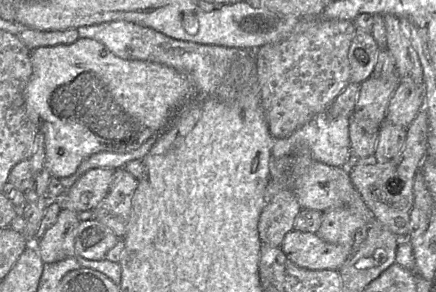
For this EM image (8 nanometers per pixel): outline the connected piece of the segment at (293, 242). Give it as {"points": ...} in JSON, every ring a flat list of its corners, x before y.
{"points":[[289,231,281,244,287,258,310,270,339,270,354,248,324,241,316,233]]}

